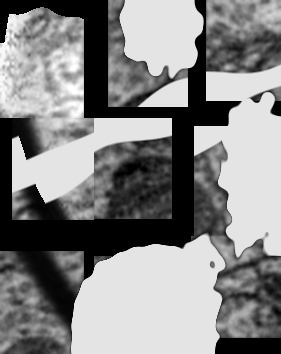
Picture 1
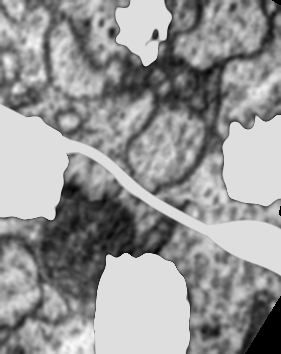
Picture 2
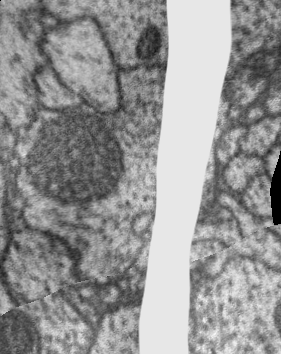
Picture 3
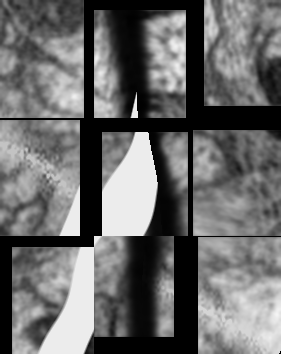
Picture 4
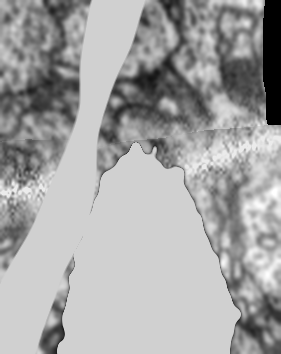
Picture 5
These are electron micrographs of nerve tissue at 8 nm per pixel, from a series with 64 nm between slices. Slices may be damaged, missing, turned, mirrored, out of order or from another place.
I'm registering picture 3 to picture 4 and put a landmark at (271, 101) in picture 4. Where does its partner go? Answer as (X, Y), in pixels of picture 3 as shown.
(27, 316)

